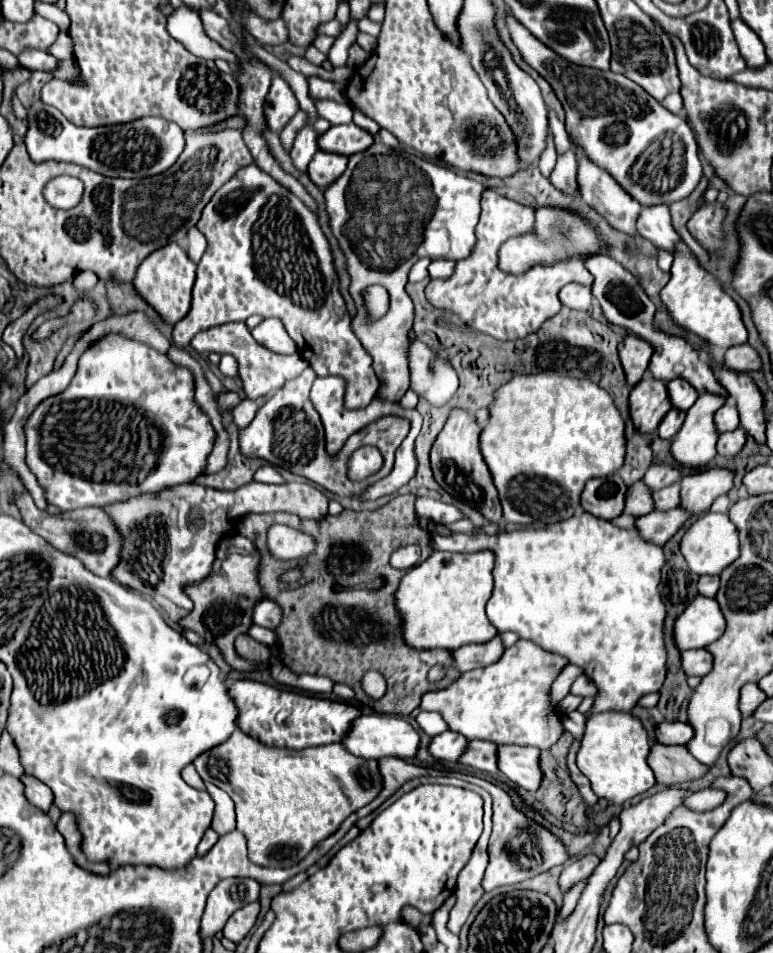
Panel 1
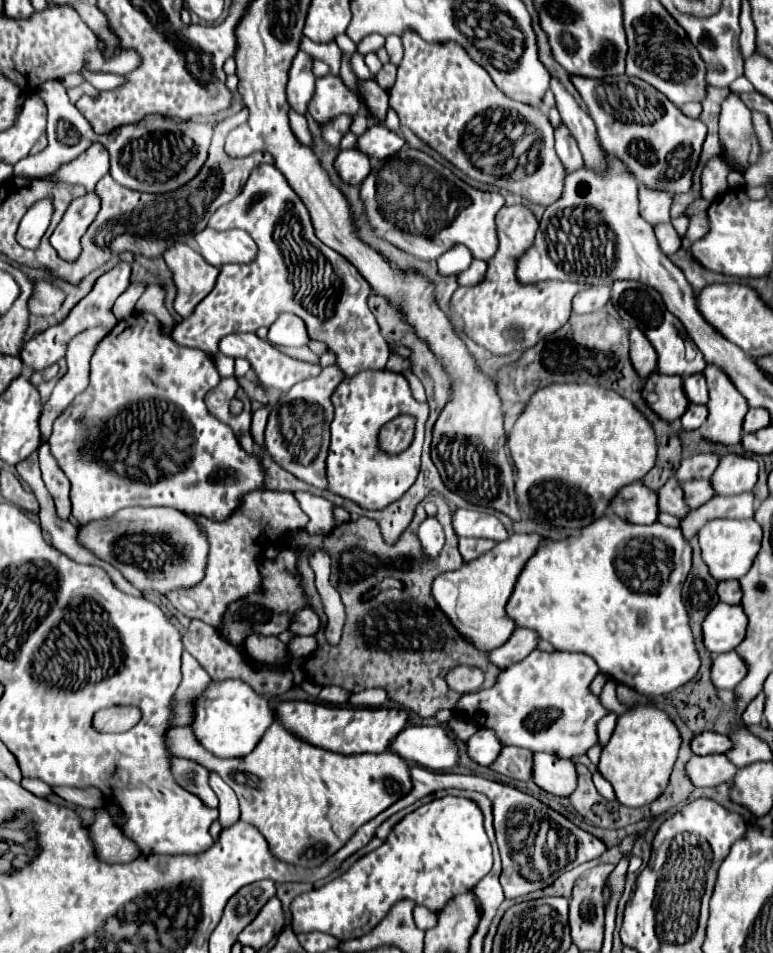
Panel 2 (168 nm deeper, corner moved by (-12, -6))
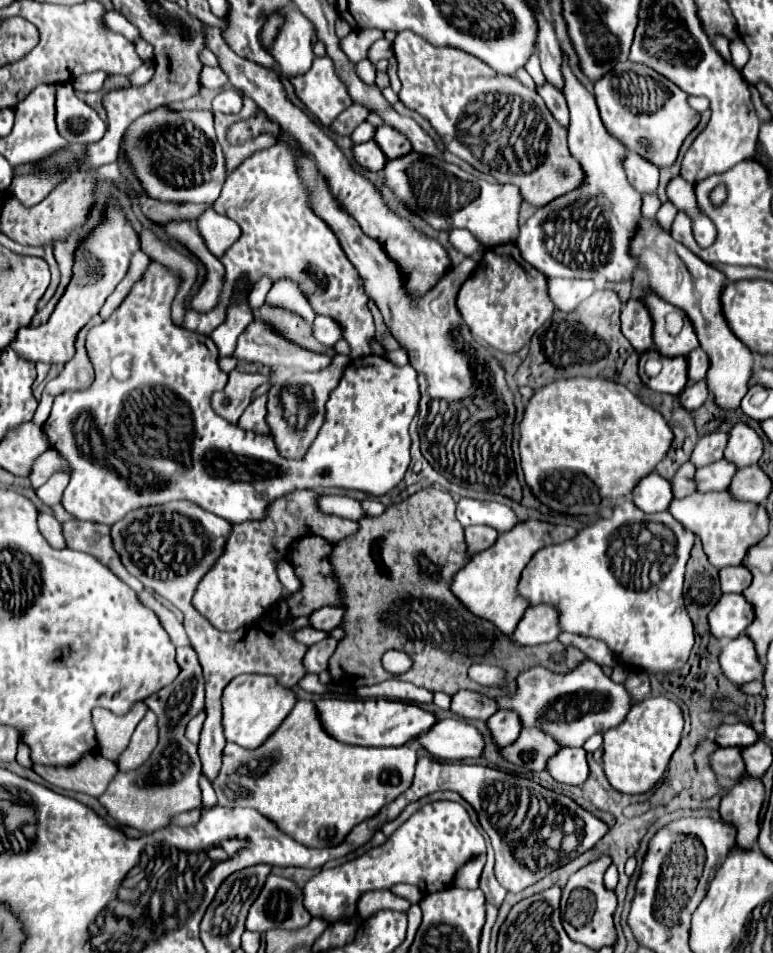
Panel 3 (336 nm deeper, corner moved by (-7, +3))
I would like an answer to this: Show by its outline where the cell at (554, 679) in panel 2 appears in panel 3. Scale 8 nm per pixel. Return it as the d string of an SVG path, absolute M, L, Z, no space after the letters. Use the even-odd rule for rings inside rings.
M583 660L579 666L575 666L571 672L567 674L555 674L543 666L535 666L535 668L529 668L525 672L521 672L517 676L517 690L509 696L503 696L503 698L497 698L497 706L499 710L513 710L519 714L519 720L521 720L521 726L523 728L537 728L545 734L551 734L555 736L557 744L561 748L565 746L573 746L573 748L579 748L585 744L585 740L597 732L605 732L617 724L623 722L623 718L627 716L629 708L631 708L631 698L629 694L625 692L623 684L615 684L611 682L603 672L601 672L601 666L595 664L593 660Z

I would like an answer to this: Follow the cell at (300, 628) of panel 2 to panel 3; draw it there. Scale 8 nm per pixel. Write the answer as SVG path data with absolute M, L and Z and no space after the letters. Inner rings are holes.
M323 606L317 612L309 614L311 626L325 632L337 628L341 624L341 618L343 618L343 608L337 608L337 606Z

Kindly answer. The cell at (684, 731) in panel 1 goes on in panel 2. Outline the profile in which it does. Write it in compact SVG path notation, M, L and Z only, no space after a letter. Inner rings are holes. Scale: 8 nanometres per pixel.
M706 731L706 733L700 733L698 737L694 737L692 741L692 751L696 755L722 755L726 751L732 749L732 741L730 737L726 735L720 735L720 733L714 733L714 731Z

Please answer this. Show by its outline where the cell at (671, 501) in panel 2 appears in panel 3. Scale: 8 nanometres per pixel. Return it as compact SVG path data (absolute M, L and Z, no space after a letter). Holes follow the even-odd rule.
M691 462L683 464L677 474L671 480L671 488L673 488L673 496L675 498L685 498L689 494L695 492L695 482L693 482L693 474L695 474L695 466Z

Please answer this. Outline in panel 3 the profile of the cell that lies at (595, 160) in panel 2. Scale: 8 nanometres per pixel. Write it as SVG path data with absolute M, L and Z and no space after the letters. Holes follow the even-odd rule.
M535 6L535 12L537 12L537 20L539 20L537 52L539 52L539 58L541 58L543 74L557 90L563 92L563 88L565 88L565 80L563 80L563 72L561 72L563 58L561 58L561 48L559 48L557 38L555 38L555 30L553 30L549 20L539 16L539 8L537 6Z

